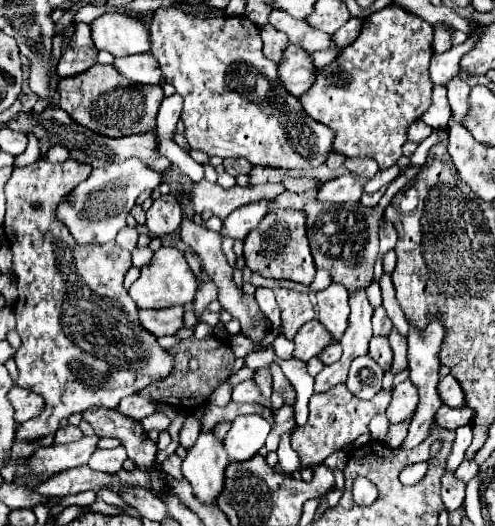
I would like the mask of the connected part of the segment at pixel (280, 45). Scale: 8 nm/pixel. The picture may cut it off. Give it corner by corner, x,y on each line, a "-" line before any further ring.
263,25
261,27
261,37
263,37
263,53
265,53
265,57
279,63
281,57
283,57
283,49
289,45
287,35
277,31
273,25

